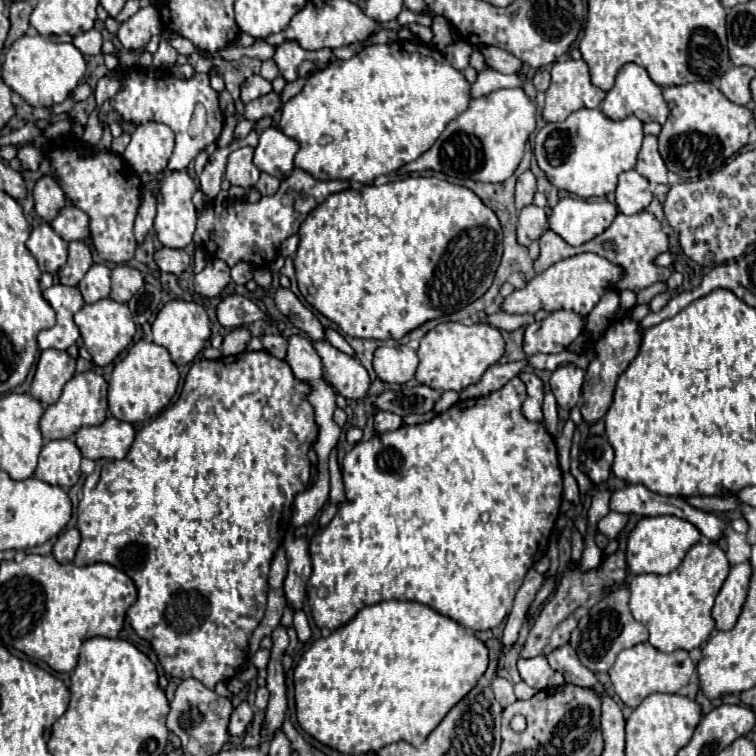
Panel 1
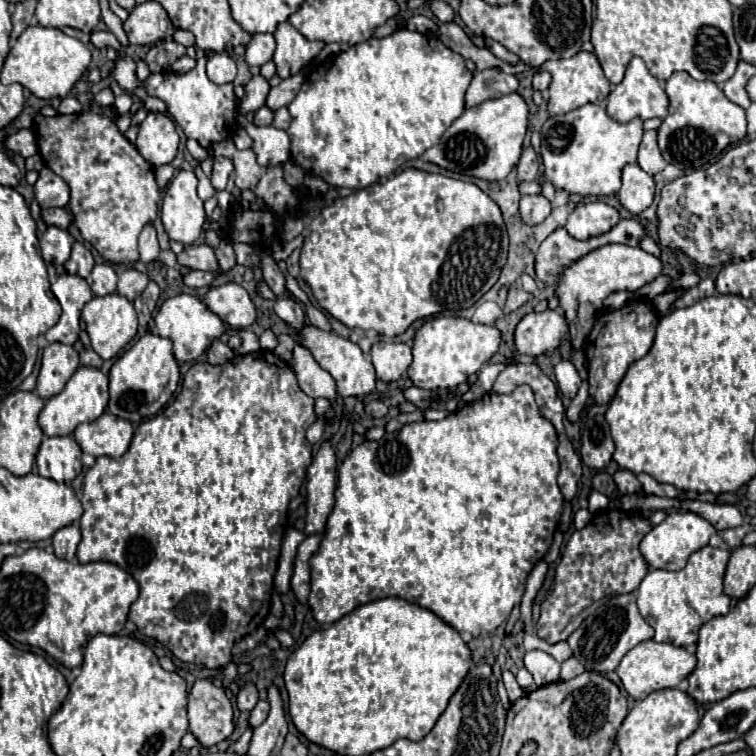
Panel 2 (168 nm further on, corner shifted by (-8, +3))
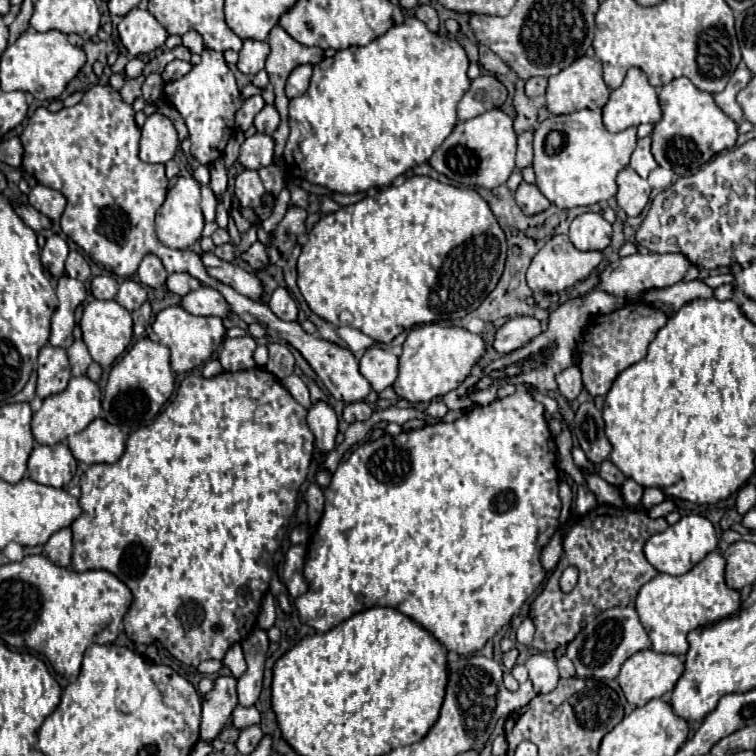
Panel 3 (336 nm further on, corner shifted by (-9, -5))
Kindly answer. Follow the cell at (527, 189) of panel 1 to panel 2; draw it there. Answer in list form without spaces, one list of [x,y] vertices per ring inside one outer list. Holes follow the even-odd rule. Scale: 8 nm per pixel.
[[[523,146],[521,158],[517,162],[517,178],[531,182],[537,178],[537,168],[539,168],[537,152],[533,150],[533,146]]]

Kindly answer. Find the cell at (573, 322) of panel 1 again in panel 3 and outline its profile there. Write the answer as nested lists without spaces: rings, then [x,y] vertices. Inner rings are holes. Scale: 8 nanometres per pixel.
[[[518,316],[508,320],[498,332],[496,332],[496,342],[494,348],[498,354],[510,354],[518,348],[522,348],[522,344],[528,344],[530,340],[534,340],[534,336],[542,334],[542,324],[538,318],[534,316]]]

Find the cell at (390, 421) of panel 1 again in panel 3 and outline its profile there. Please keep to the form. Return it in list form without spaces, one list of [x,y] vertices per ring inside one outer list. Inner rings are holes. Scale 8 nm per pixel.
[[[354,402],[354,404],[348,404],[344,408],[344,420],[348,424],[352,422],[362,422],[362,420],[368,420],[372,416],[372,408],[366,404],[366,402]]]

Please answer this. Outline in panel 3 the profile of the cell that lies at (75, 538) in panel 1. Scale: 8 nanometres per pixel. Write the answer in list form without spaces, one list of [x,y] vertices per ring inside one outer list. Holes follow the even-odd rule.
[[[62,528],[56,534],[50,536],[50,540],[44,544],[46,556],[58,564],[58,566],[70,566],[72,562],[72,530]]]

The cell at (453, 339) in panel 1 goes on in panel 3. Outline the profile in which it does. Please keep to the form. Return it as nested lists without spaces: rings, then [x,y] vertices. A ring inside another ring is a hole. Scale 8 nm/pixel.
[[[424,324],[410,330],[402,348],[400,374],[394,382],[394,390],[408,402],[428,402],[452,392],[470,376],[472,366],[486,354],[486,342],[480,334],[440,324]]]

